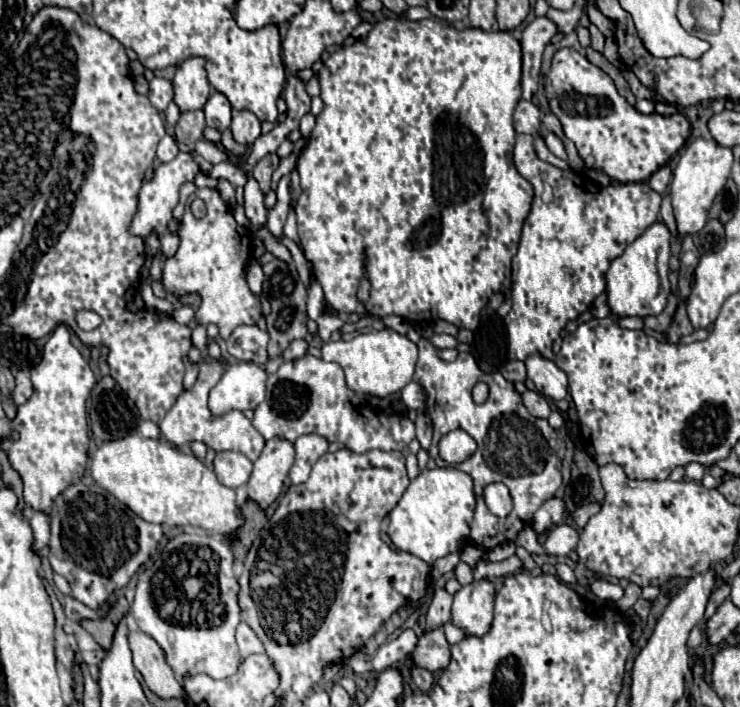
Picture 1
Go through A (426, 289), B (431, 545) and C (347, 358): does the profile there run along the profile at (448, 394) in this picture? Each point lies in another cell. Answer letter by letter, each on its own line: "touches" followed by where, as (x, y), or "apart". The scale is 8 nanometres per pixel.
A: apart
B: touches (474, 496)
C: touches (417, 361)

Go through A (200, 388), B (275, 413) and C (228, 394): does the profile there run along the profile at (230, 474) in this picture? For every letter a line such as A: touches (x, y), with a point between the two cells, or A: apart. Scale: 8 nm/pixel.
A: touches (236, 451)
B: apart
C: apart

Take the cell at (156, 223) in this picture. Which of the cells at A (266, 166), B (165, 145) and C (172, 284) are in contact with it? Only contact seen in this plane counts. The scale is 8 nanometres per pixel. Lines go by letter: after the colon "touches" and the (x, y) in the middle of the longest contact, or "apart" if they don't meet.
A: apart
B: touches (171, 159)
C: touches (168, 225)

